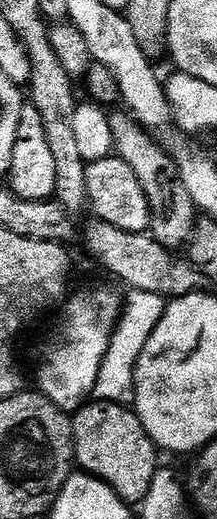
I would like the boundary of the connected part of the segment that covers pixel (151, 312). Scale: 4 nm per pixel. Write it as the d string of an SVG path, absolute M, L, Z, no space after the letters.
M144 290L130 291L124 297L121 317L113 328L111 342L107 346L107 354L103 354L103 366L99 366L99 378L95 378L93 396L98 401L126 406L133 404L135 370L139 362L139 354L143 354L143 346L147 346L147 338L151 338L151 334L155 334L155 326L159 326L159 322L163 318L166 303L165 297L147 293Z

